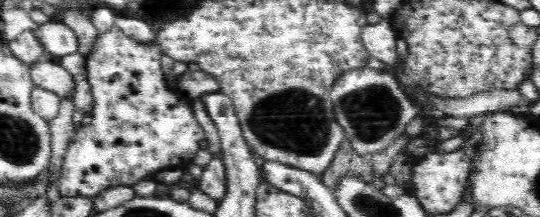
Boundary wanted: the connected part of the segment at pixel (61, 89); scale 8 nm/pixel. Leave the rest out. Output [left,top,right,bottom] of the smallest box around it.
[31,56,76,100]

